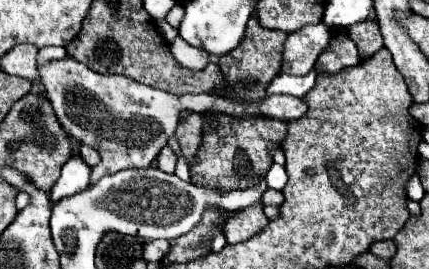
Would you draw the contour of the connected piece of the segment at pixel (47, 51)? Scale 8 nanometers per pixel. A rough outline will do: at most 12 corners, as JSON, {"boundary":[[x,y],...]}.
{"boundary":[[43,47],[37,63],[45,65],[67,57],[65,47]]}

